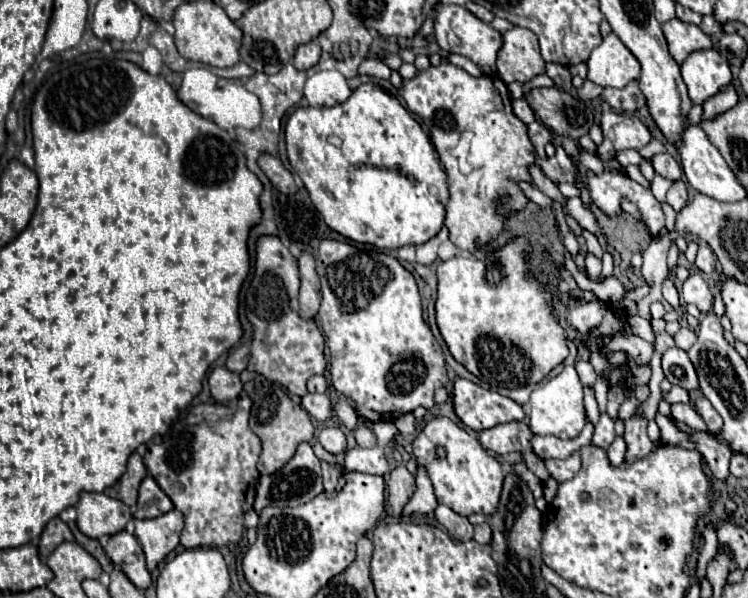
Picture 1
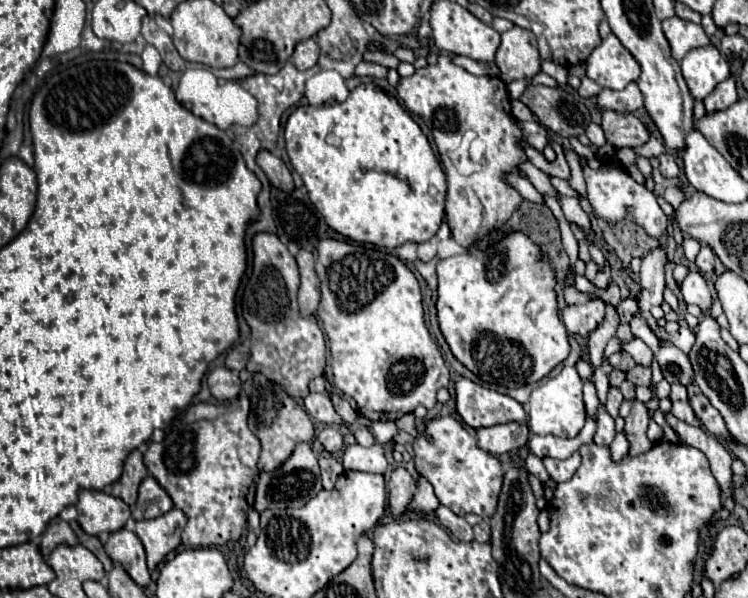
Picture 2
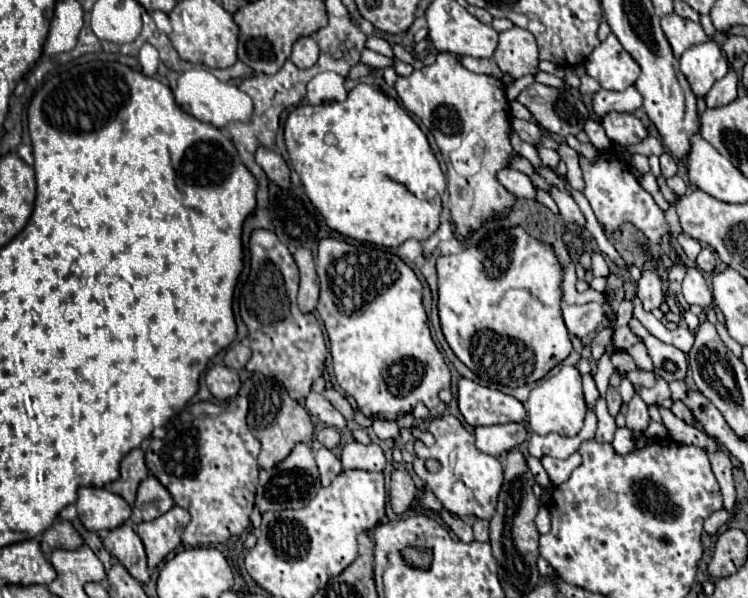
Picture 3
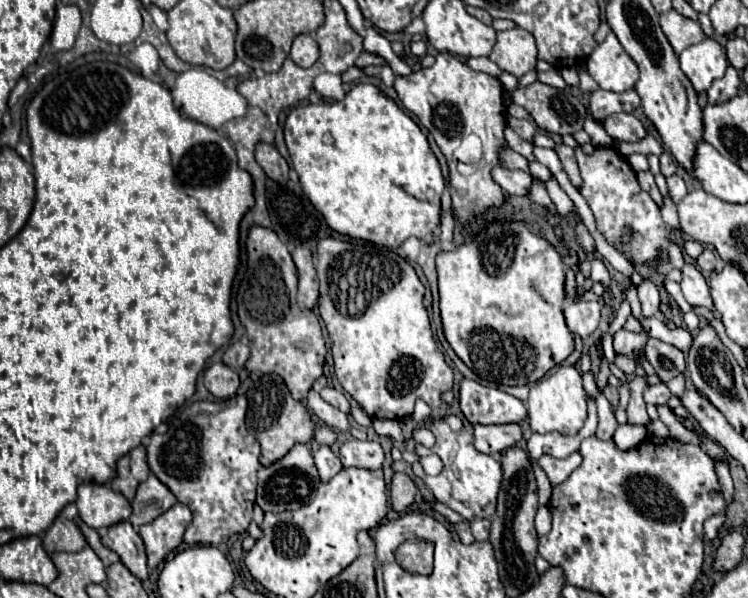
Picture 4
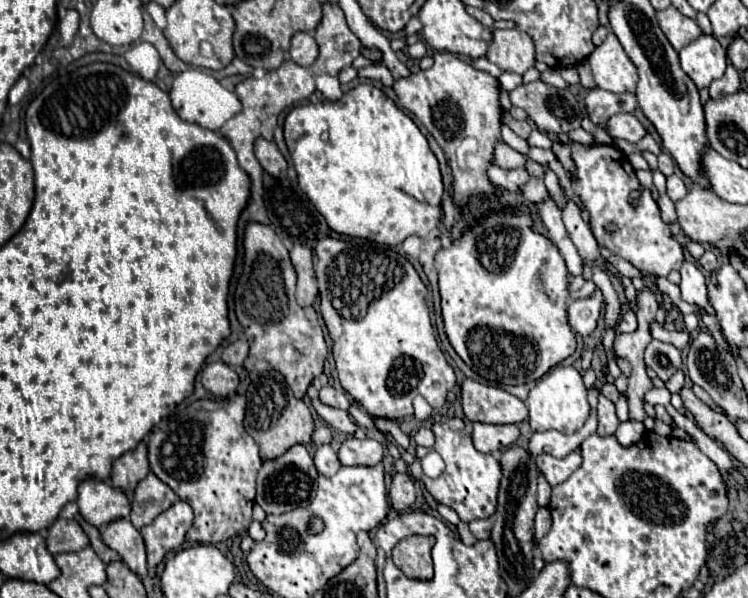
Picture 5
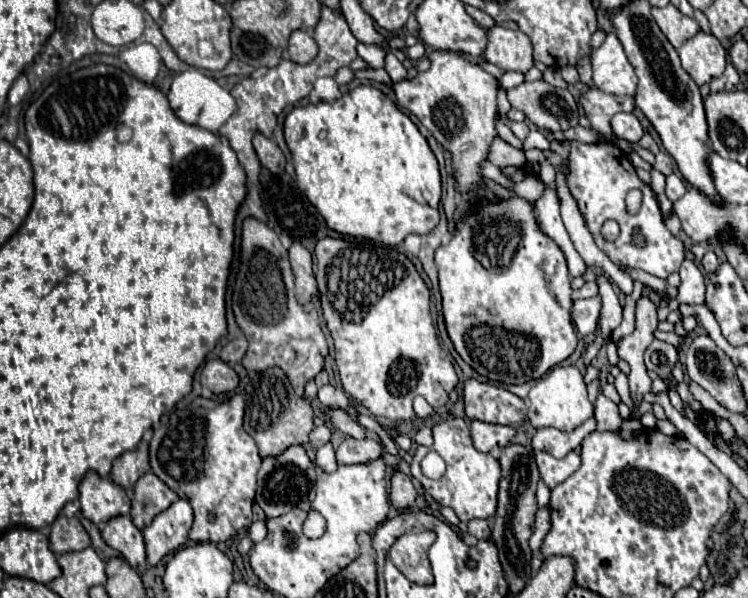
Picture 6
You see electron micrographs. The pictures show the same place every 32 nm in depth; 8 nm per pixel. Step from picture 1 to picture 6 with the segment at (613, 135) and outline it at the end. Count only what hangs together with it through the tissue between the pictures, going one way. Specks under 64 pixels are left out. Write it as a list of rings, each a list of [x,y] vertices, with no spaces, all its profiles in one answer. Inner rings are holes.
[[[618,112],[612,118],[612,130],[618,138],[628,140],[628,142],[638,142],[644,134],[638,118],[632,112]]]

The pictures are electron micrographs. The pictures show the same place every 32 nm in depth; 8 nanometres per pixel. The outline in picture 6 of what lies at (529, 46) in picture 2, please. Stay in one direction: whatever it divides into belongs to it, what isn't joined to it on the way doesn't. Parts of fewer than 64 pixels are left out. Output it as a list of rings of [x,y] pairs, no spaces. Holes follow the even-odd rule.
[[[494,24],[486,32],[488,44],[484,50],[484,60],[500,66],[502,70],[528,72],[534,64],[532,60],[532,42],[520,30],[510,30]]]

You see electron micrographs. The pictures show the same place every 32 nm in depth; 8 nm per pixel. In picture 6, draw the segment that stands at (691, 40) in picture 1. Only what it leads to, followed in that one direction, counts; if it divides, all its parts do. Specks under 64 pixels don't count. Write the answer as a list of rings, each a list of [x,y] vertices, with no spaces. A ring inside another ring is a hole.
[[[668,4],[664,8],[654,6],[652,16],[674,48],[682,46],[682,42],[686,42],[686,38],[692,38],[700,30],[700,26],[692,18],[684,16],[674,4]]]

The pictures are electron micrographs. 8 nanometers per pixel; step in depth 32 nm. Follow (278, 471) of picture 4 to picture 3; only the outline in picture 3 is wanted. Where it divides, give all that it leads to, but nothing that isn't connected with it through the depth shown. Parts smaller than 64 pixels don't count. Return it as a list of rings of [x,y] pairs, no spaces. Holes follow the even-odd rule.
[[[296,444],[292,448],[292,452],[282,462],[278,462],[274,468],[260,470],[256,506],[260,508],[260,512],[302,508],[314,498],[318,488],[320,488],[320,474],[318,474],[316,462],[314,462],[314,452],[310,450],[308,444]]]

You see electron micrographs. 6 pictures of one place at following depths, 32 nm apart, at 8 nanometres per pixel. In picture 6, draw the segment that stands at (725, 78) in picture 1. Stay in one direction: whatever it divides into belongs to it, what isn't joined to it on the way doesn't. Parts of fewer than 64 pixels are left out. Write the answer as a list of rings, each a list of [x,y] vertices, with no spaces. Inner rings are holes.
[[[698,32],[678,48],[684,70],[696,80],[698,86],[708,84],[710,78],[722,74],[726,66],[726,50],[716,36]]]

